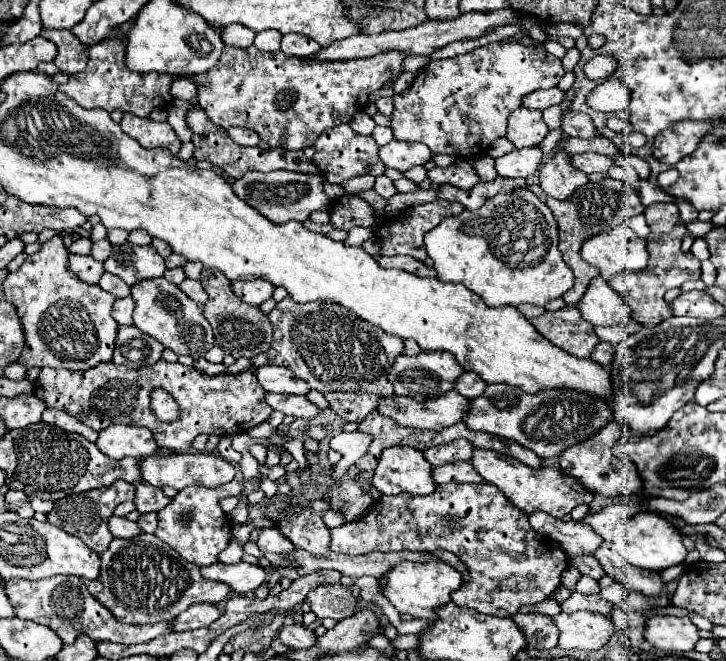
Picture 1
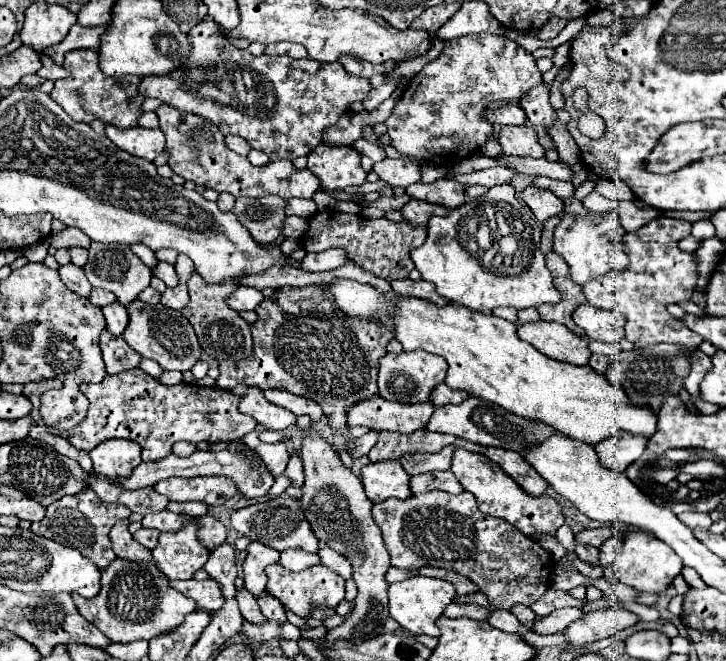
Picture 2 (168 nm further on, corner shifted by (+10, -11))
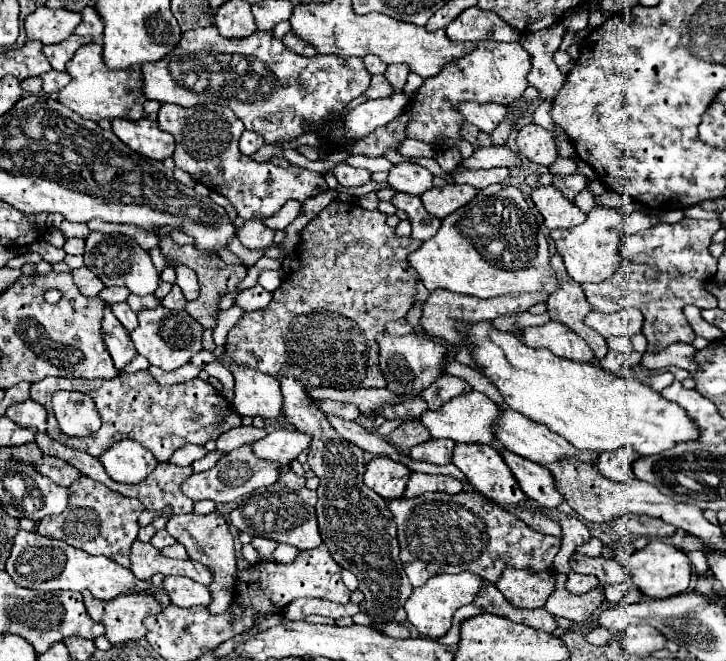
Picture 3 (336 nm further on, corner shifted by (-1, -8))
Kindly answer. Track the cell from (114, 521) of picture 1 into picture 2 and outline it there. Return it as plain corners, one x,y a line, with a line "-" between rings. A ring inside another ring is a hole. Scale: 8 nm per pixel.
122,519
110,529
110,541
112,541
112,551
120,559
130,559
130,561
152,561
150,551
142,547
140,543
134,541
134,537
128,533
128,519

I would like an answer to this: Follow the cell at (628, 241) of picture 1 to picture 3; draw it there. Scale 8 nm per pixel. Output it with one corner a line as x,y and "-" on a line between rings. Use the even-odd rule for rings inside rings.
595,208
589,212
587,220
579,226
553,230
549,236
555,242
557,252
561,254
569,276
583,284
583,282
603,282
613,276
615,268
619,266
619,240
625,236
623,230
625,218
615,208

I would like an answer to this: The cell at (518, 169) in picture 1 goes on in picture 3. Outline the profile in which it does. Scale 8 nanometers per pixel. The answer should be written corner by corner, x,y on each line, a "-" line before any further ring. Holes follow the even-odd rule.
489,168
489,170
475,170
475,172
455,172
453,180
457,184
469,184
477,190
483,190
489,184
503,182
507,176
509,176
507,168

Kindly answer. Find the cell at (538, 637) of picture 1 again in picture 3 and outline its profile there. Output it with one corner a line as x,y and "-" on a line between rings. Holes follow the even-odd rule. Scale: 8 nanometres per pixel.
509,566
495,586
515,608
539,608
555,590
555,574
555,570
535,572

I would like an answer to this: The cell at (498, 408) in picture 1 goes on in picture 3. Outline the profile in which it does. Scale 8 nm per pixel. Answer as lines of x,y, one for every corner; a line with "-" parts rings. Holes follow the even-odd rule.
467,392
467,394
451,398
437,412
431,412
431,410
423,412
419,422
429,430
429,434
433,438
449,438
453,442
495,444
495,440
491,440
491,428
487,428
487,424
491,424
491,416
495,416
495,412
499,412
499,406
493,404
485,394
481,394
481,392

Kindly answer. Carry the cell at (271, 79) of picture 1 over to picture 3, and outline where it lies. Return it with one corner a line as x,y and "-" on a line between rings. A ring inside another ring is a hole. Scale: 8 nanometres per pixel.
215,26
193,28
183,32
179,44
171,54
159,62
141,64
143,72
143,94
147,100
157,100
161,104
179,104
183,108
197,104
221,104
229,106
239,120
243,120
247,130
255,130
265,138
267,144
277,140
293,140
303,134
303,122
321,122
333,110
343,110
353,98
361,96
369,88
371,74
367,72
361,58
341,58
341,56
299,56
291,52
281,40
273,38
273,32
255,32
247,40
223,40

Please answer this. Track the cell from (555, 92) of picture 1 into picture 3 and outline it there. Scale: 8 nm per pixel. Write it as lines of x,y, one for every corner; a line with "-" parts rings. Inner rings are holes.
461,102
457,106
459,114
463,114
463,118
471,124
475,124
479,130
483,132
491,132
491,128
495,128
503,116
507,116
509,106
503,104
479,104
479,102

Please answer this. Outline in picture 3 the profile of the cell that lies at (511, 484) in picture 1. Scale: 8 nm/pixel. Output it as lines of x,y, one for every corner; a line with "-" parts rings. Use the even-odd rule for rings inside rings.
455,444
451,462
469,478
471,486
477,492
481,492
489,500
497,502
499,506
511,506
511,504
517,504
519,500
525,498
523,492
519,490
519,486
515,484
515,478
509,470
509,466
503,462
501,454
493,446
487,446
487,444

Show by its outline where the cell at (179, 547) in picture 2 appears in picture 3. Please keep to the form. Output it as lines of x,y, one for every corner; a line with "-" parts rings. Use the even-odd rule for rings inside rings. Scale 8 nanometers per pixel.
181,544
167,546
167,548
163,548
163,550
161,550
161,554
163,554
163,556
167,556
167,558
177,558
177,560
187,560
187,558
189,558
189,556
187,556
187,552
185,552
185,548
183,548

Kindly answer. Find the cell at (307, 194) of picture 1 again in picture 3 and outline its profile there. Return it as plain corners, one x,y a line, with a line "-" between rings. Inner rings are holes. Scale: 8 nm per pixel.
249,220
245,226
239,230
239,240
245,248
249,250
265,250
273,246
273,230
261,224
259,220

